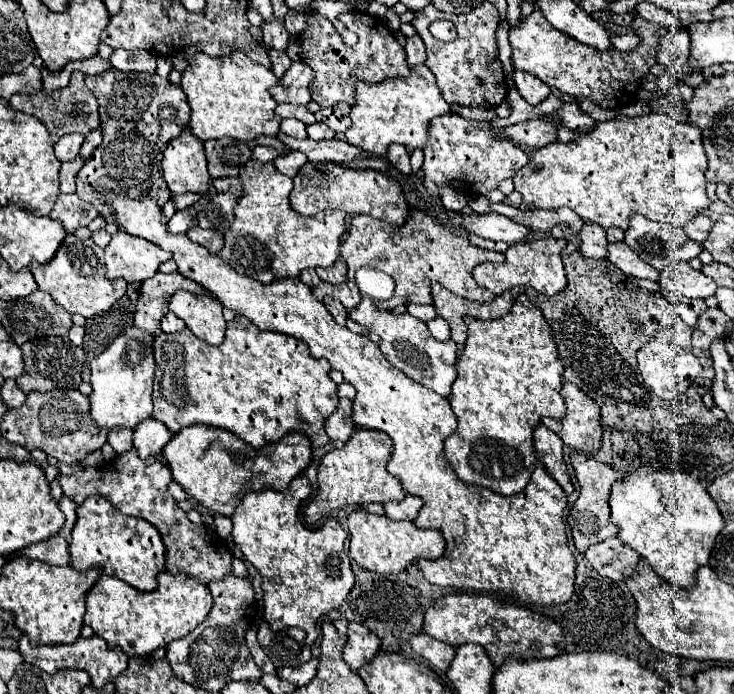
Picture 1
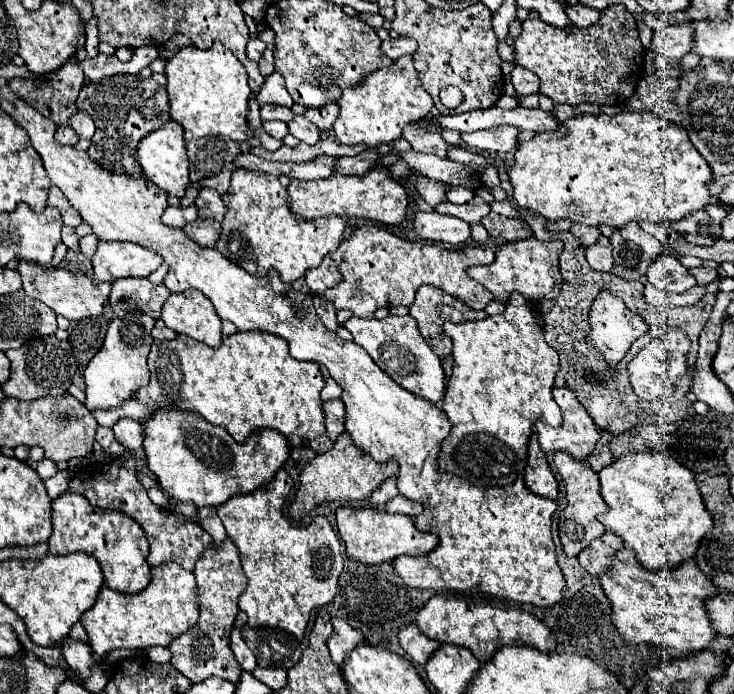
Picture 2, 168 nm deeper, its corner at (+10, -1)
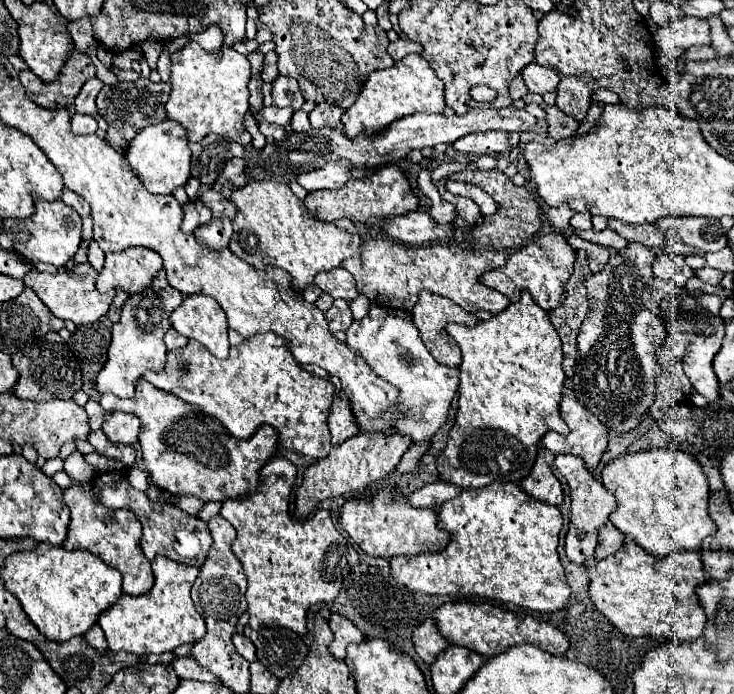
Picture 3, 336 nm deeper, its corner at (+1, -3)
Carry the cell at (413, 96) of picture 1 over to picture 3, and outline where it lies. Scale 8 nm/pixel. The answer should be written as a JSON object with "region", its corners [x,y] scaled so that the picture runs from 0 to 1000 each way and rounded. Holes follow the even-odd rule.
{"region":[[[557,78],[546,89],[538,89],[527,101],[511,101],[503,107],[503,115],[497,118],[492,135],[486,138],[484,150],[470,159],[465,176],[470,182],[470,193],[475,199],[484,199],[492,190],[519,190],[533,176],[565,164],[565,161],[587,161],[587,164],[604,164],[606,147],[604,147],[604,121],[593,110],[590,98],[579,89],[571,78]]]}

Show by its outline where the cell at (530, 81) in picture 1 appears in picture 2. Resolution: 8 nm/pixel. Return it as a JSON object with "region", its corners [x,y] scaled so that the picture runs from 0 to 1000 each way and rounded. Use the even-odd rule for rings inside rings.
{"region":[[[703,95],[703,98],[698,101],[698,121],[700,121],[700,127],[703,127],[703,133],[706,133],[708,138],[719,138],[719,135],[733,133],[733,127],[736,127],[736,112],[733,112],[728,104]]]}

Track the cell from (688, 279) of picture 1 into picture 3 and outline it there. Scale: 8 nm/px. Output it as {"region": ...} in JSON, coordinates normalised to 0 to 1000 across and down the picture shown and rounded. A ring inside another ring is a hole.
{"region":[[[901,366],[890,378],[890,395],[895,401],[909,401],[922,409],[936,409],[936,403],[944,398],[944,389],[936,383],[933,372],[925,366]]]}

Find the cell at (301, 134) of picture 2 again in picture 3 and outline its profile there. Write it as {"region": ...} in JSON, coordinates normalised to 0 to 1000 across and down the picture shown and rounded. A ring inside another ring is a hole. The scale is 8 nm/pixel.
{"region":[[[405,159],[405,161],[399,161],[396,182],[399,182],[399,187],[402,187],[402,190],[418,190],[418,187],[424,184],[424,179],[421,179],[421,170],[418,170],[418,164],[416,164],[413,159]]]}

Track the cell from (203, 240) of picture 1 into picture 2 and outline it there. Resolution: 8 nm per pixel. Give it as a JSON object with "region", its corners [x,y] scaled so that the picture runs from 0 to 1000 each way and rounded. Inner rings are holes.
{"region":[[[264,317],[248,331],[253,334],[259,346],[264,346],[272,354],[283,354],[283,357],[289,357],[297,349],[297,337],[300,337],[300,326],[292,317]]]}

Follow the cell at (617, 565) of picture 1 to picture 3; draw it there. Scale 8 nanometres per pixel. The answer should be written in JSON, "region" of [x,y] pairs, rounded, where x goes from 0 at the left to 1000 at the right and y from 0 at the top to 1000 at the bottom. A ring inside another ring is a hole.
{"region":[[[827,752],[819,764],[816,764],[816,775],[813,775],[813,790],[811,790],[811,807],[822,807],[830,798],[838,798],[851,781],[849,767],[843,767],[832,752]]]}

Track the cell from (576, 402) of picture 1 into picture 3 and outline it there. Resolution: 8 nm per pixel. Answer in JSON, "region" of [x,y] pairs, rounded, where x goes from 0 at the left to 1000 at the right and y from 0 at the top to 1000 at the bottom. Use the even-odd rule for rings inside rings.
{"region":[[[770,571],[764,576],[762,597],[778,622],[772,628],[745,622],[740,628],[743,646],[753,654],[789,657],[794,660],[800,677],[808,677],[827,646],[827,617],[781,571]]]}

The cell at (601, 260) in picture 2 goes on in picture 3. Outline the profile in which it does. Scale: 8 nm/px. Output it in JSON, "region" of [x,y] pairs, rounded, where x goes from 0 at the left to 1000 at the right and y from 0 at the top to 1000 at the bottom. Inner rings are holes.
{"region":[[[786,337],[775,340],[775,352],[783,354],[786,360],[797,360],[800,363],[805,392],[816,392],[827,380],[827,375],[830,375],[830,357],[816,354],[816,352],[805,352],[800,346],[792,346]]]}

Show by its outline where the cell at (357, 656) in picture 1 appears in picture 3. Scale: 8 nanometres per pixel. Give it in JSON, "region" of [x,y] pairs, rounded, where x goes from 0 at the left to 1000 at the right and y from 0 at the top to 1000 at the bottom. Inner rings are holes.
{"region":[[[451,885],[448,902],[454,908],[454,925],[448,928],[448,939],[459,951],[467,951],[470,948],[473,928],[478,928],[478,925],[489,928],[489,925],[497,922],[497,916],[492,914],[492,908],[484,905],[484,899],[478,893],[473,893],[470,888],[465,888],[465,885]]]}

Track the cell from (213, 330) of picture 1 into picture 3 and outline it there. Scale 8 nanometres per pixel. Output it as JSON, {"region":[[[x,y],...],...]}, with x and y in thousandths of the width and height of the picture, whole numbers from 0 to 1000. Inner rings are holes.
{"region":[[[252,427],[230,455],[236,473],[260,490],[274,493],[290,513],[312,513],[309,461],[301,441],[285,427]]]}

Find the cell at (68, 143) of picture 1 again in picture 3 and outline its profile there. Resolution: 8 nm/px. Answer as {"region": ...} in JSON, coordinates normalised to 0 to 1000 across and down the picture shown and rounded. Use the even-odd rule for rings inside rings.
{"region":[[[99,164],[97,179],[99,179],[102,193],[127,193],[127,190],[132,190],[132,173],[127,173],[127,167]]]}

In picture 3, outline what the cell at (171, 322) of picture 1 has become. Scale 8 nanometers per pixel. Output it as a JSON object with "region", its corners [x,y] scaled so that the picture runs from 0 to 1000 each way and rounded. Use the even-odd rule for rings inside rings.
{"region":[[[236,473],[225,481],[225,496],[228,496],[228,504],[241,504],[241,501],[249,501],[257,490],[247,481],[241,481]]]}

